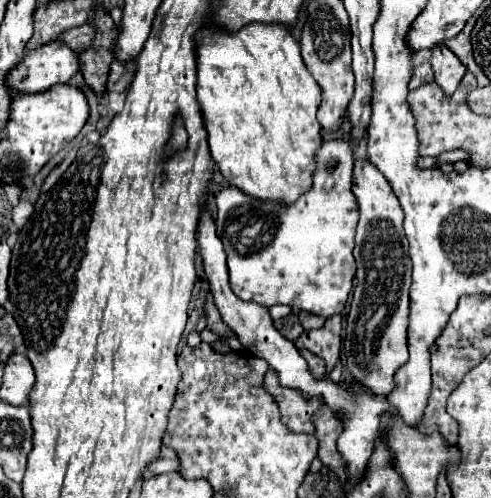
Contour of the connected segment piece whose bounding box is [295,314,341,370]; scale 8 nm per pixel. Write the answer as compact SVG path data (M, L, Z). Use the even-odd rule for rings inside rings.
M335 314L327 318L325 326L319 330L305 330L295 340L295 344L301 344L307 350L321 356L329 364L329 370L333 370L335 362L339 360L339 348L341 348L341 316Z

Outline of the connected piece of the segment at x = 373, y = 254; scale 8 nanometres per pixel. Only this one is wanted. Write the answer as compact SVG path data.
M357 158L353 164L353 194L359 204L359 224L355 236L357 286L347 316L343 352L353 380L373 394L389 396L395 390L395 372L409 360L409 284L411 262L409 244L403 232L403 210L387 178L369 160Z

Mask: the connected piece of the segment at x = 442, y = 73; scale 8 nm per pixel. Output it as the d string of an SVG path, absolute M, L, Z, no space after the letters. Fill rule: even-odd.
M443 44L433 48L431 66L435 72L435 82L441 86L445 96L453 94L465 74L465 66L459 62L459 58Z

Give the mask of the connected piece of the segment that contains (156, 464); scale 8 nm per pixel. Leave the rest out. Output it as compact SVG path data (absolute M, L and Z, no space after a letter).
M161 446L161 454L159 454L157 460L151 462L149 472L151 472L151 474L163 474L163 472L171 472L171 470L175 472L177 466L179 466L179 462L177 462L177 454L173 454L171 448Z

